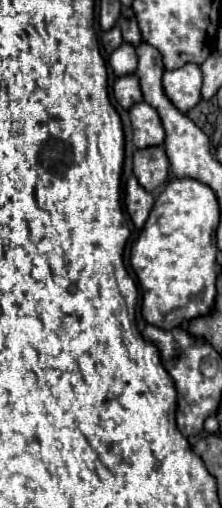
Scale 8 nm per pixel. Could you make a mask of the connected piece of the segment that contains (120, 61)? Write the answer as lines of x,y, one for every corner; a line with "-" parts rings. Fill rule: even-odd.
122,43
108,59
116,77
132,75
136,71
136,49
128,43

